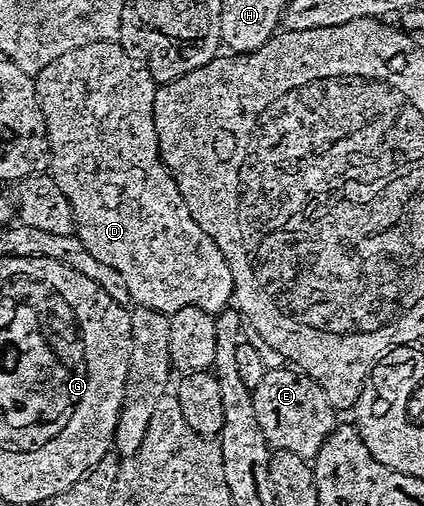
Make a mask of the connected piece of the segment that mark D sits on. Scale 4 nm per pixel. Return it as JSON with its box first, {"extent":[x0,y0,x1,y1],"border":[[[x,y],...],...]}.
{"extent":[34,41,235,316],"border":[[[118,41],[99,42],[85,44],[84,47],[62,53],[51,64],[41,68],[39,74],[34,75],[34,80],[41,112],[45,116],[45,124],[47,125],[47,139],[51,145],[49,173],[57,184],[57,188],[61,188],[61,192],[65,192],[65,198],[69,200],[69,204],[73,208],[77,236],[85,244],[85,248],[89,248],[89,252],[93,252],[93,256],[97,256],[97,260],[102,260],[104,264],[109,264],[109,268],[117,268],[117,272],[121,272],[122,278],[125,279],[125,285],[129,288],[131,302],[135,306],[153,308],[168,316],[177,313],[181,308],[189,308],[190,306],[196,306],[213,315],[228,309],[232,305],[235,293],[235,281],[231,275],[229,264],[225,260],[221,248],[217,248],[217,244],[201,228],[201,224],[197,224],[197,220],[193,220],[183,199],[183,193],[179,191],[179,184],[175,180],[174,173],[167,169],[167,165],[163,163],[163,158],[159,154],[159,137],[153,116],[157,83],[154,76],[147,71],[147,67],[134,62]]]}

